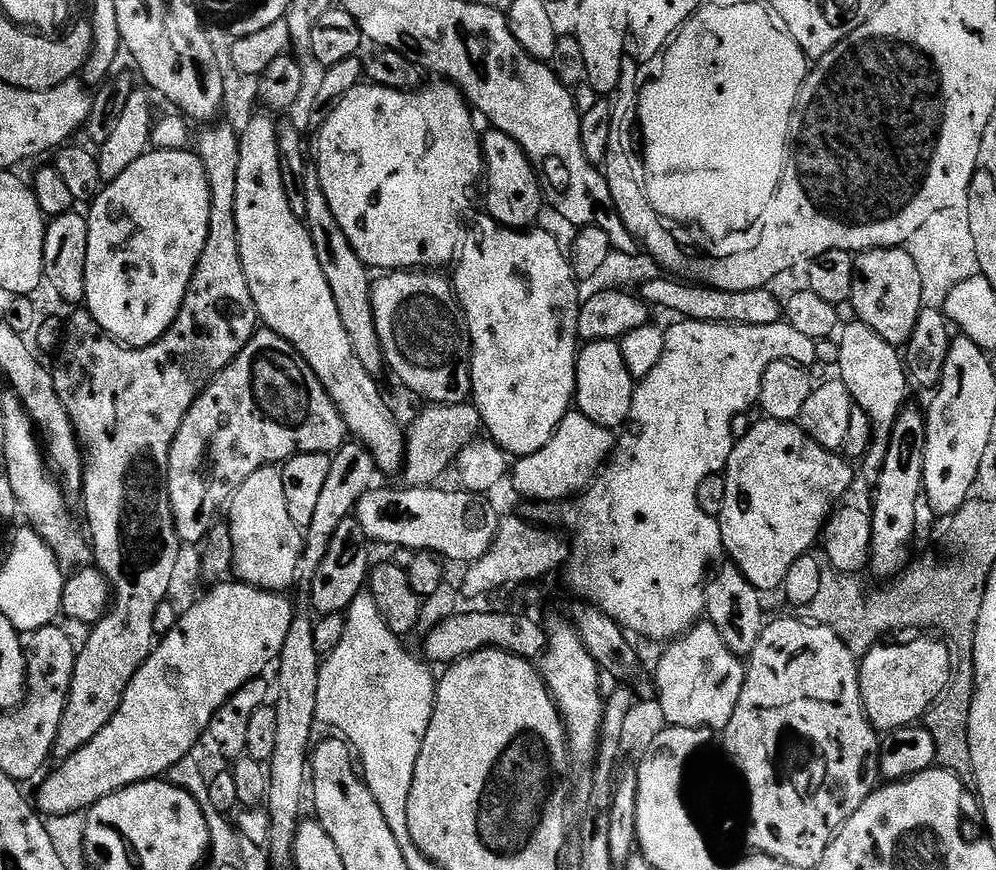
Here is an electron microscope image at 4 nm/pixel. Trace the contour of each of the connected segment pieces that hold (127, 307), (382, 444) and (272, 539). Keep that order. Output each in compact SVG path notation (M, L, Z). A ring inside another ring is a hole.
M148 150L143 156L127 166L118 178L105 183L98 195L91 201L92 209L86 212L88 217L88 245L86 246L86 290L83 303L86 311L98 322L98 326L113 340L130 348L144 348L154 343L174 322L182 302L186 298L186 290L190 286L190 278L198 266L198 258L202 258L202 250L206 246L206 238L210 230L210 186L206 178L206 170L202 166L199 156L192 150Z
M256 114L250 126L240 133L240 149L238 150L238 182L234 190L234 210L236 211L236 221L238 222L238 250L242 254L242 270L246 270L246 286L250 286L250 298L254 298L254 306L256 307L256 315L259 323L265 329L274 334L278 334L286 342L290 342L290 346L294 346L294 350L298 350L298 354L310 366L310 370L314 370L314 374L318 378L318 382L322 382L322 386L326 390L326 394L334 402L334 406L340 411L340 417L344 419L345 429L349 433L352 432L358 443L364 447L370 454L370 458L376 463L377 473L392 472L401 467L402 453L406 448L406 432L394 417L388 413L388 408L384 405L384 400L380 397L380 388L376 385L377 379L373 377L367 370L366 366L362 366L362 362L358 362L358 358L354 358L354 346L350 346L350 334L346 334L345 328L342 327L342 317L338 314L338 306L334 306L334 294L330 294L330 286L326 283L326 274L322 274L322 266L318 266L318 254L314 254L314 242L308 237L308 230L303 219L294 216L290 210L289 199L286 198L286 189L282 182L282 168L279 166L279 138L277 136L277 121L268 114Z
M269 466L250 474L236 488L226 508L226 527L232 539L232 567L237 581L266 592L283 593L296 583L300 555L304 553L302 529L294 526L286 510L286 494L280 468ZM288 588L288 589L284 589Z

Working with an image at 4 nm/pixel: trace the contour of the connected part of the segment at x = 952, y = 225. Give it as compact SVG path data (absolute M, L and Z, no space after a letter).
M967 204L940 210L932 221L922 222L904 247L914 266L918 269L919 284L922 286L921 305L928 309L942 310L950 290L960 281L966 281L979 273L974 238L970 235Z

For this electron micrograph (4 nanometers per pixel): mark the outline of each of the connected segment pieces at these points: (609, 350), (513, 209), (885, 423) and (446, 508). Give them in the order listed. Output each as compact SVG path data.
M596 340L585 343L576 357L575 407L590 422L609 430L620 430L632 414L634 379L626 368L622 350L615 340Z
M488 130L482 136L482 151L484 154L484 171L486 184L488 180L488 193L483 193L482 204L486 207L487 215L498 221L503 228L528 230L540 216L540 211L545 211L546 201L544 192L536 177L536 167L530 162L530 158L510 138L510 134L502 134L495 130Z
M859 322L851 323L845 328L843 325L838 332L840 347L838 379L852 395L853 405L862 409L868 415L869 423L872 424L872 442L862 457L862 463L864 463L865 478L868 482L874 482L880 477L880 471L886 462L888 440L892 436L894 422L900 411L906 407L907 400L904 399L908 396L910 381L897 345L886 342L878 334L874 334L870 326Z
M399 486L400 488L373 487L356 504L354 519L358 522L361 532L369 541L377 540L380 544L390 544L395 548L410 548L416 552L435 552L445 561L464 560L471 562L482 558L496 537L498 523L497 513L492 513L483 504L479 495L467 490L447 492L441 486Z

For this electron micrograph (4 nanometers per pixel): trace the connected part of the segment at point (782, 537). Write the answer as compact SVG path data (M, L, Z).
M767 418L761 419L761 424L756 424L744 437L737 439L732 446L732 453L728 455L728 464L723 470L723 477L725 480L725 501L722 502L722 508L718 517L720 521L720 533L722 534L722 542L724 543L723 551L728 552L727 559L735 564L736 569L749 580L755 588L759 588L761 593L768 594L781 587L784 579L787 576L787 571L790 566L803 556L809 555L813 551L812 547L817 547L818 541L821 539L824 525L827 524L829 513L816 512L816 508L823 506L827 500L836 500L848 487L852 484L852 468L847 459L843 455L837 454L835 451L818 446L818 442L814 442L807 434L804 433L803 428L799 423L789 422L786 420L769 420Z

